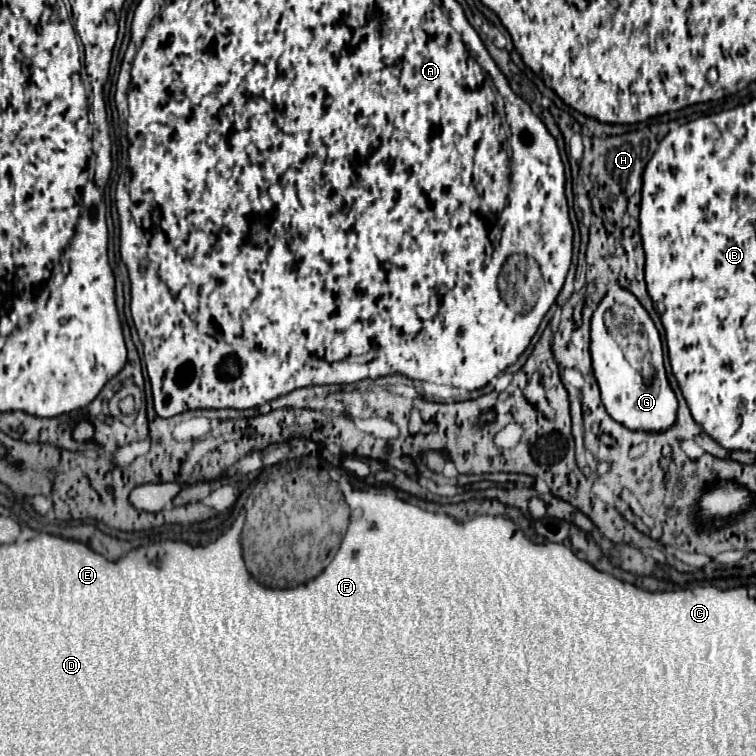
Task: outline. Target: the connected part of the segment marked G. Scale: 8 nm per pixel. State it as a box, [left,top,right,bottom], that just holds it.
[590,291,676,431]

